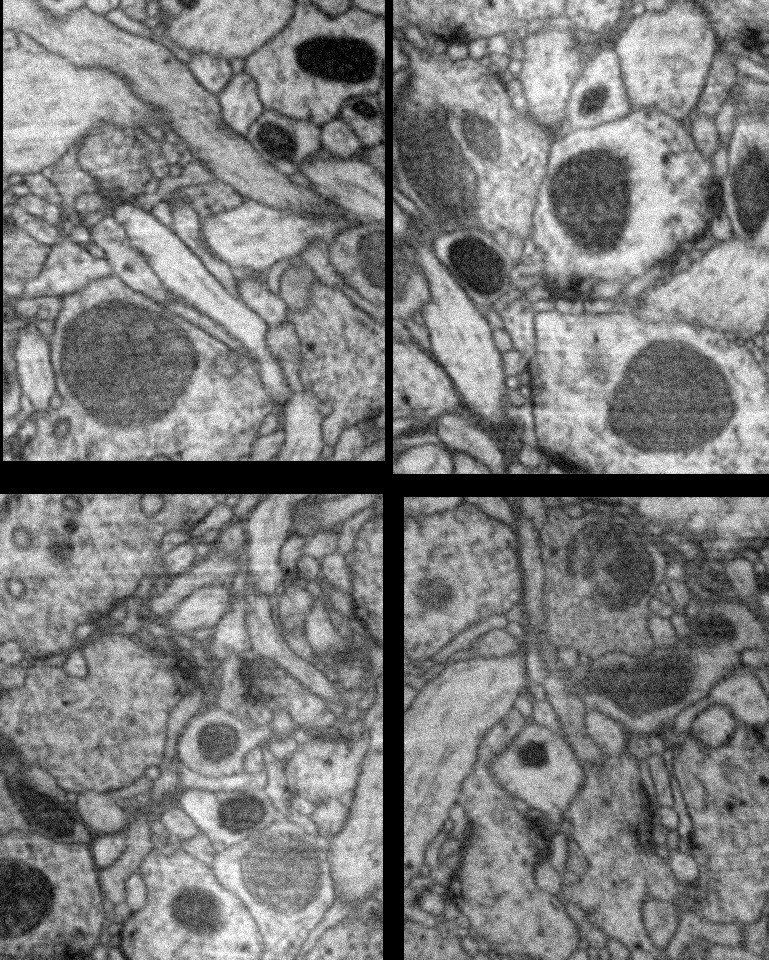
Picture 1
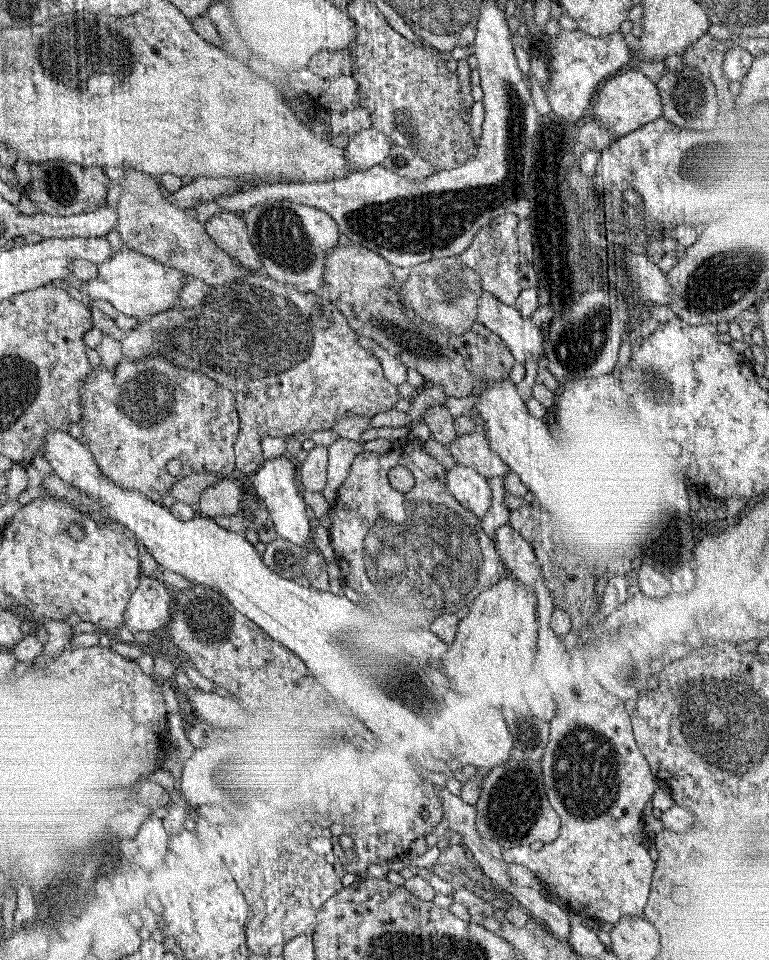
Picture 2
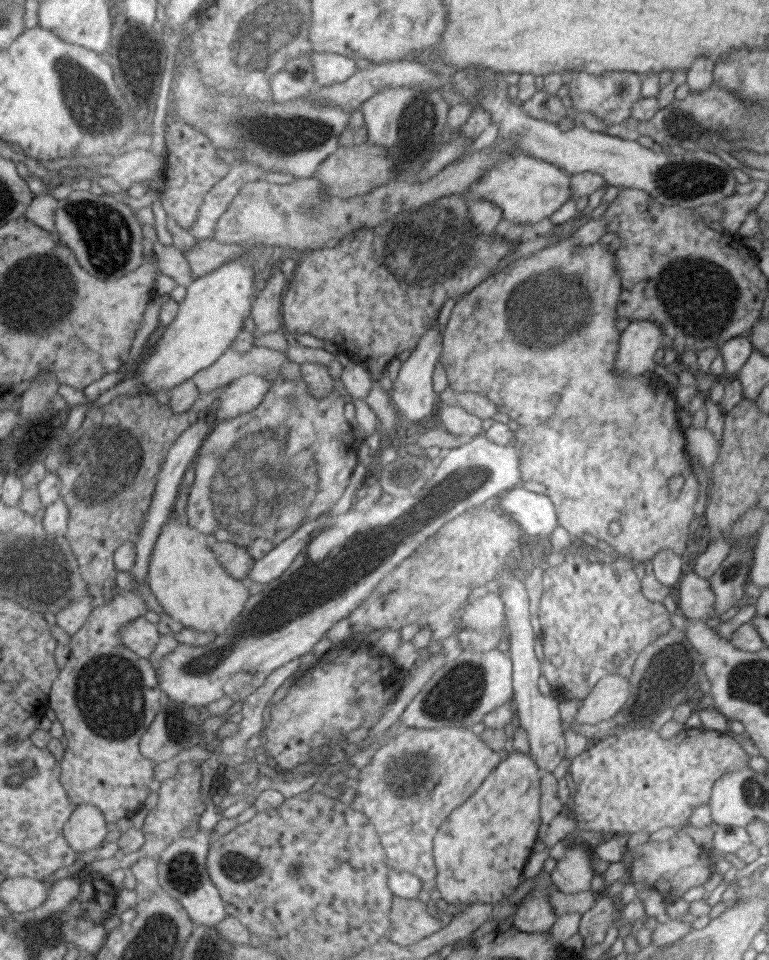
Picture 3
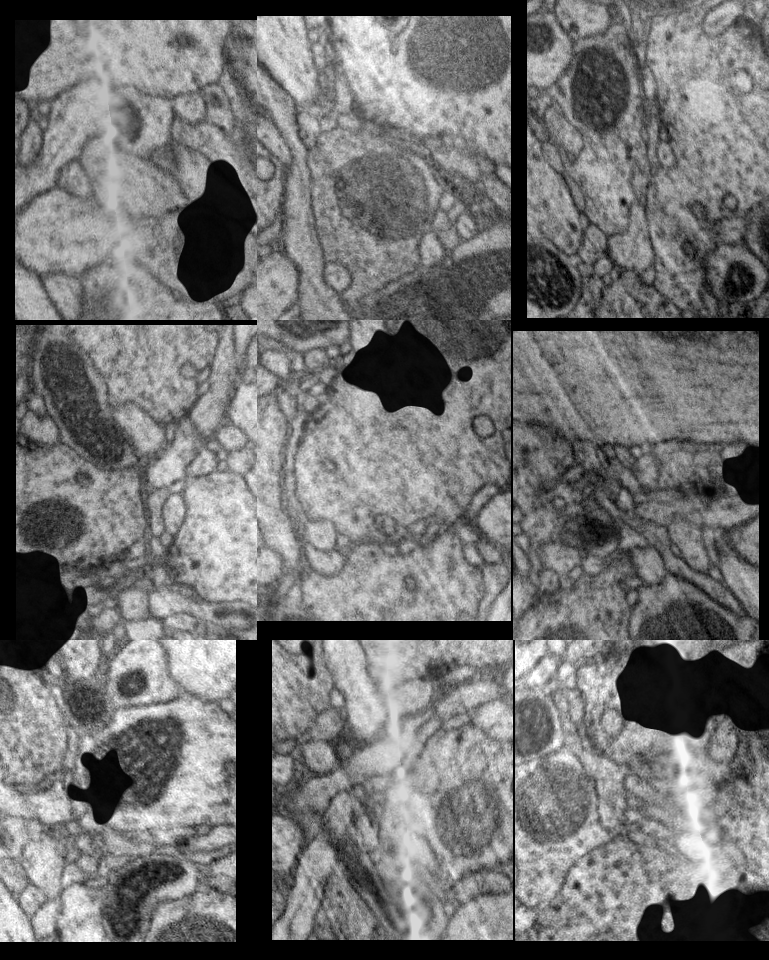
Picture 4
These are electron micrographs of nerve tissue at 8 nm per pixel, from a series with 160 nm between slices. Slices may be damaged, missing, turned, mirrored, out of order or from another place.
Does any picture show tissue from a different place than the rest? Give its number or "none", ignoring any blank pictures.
none

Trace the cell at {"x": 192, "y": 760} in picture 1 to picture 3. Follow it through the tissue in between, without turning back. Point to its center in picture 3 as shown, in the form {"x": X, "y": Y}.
{"x": 486, "y": 613}

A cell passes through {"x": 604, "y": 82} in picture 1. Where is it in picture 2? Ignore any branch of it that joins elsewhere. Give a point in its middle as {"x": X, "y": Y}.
{"x": 628, "y": 102}

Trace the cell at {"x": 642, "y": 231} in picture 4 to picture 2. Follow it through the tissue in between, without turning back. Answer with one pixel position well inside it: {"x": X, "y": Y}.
{"x": 636, "y": 943}

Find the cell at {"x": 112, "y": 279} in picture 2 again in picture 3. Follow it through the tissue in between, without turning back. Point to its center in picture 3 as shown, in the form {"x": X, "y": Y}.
{"x": 528, "y": 192}

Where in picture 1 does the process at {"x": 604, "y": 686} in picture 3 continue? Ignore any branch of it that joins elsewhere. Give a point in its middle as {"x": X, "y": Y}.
{"x": 104, "y": 816}

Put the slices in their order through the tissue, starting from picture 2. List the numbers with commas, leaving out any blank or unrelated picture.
2, 3, 4, 1

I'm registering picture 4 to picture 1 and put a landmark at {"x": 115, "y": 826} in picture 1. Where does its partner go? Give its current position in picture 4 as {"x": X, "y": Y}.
{"x": 163, "y": 455}

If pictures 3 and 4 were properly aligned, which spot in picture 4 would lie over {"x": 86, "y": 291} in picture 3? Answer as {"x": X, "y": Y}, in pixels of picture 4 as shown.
{"x": 414, "y": 34}

